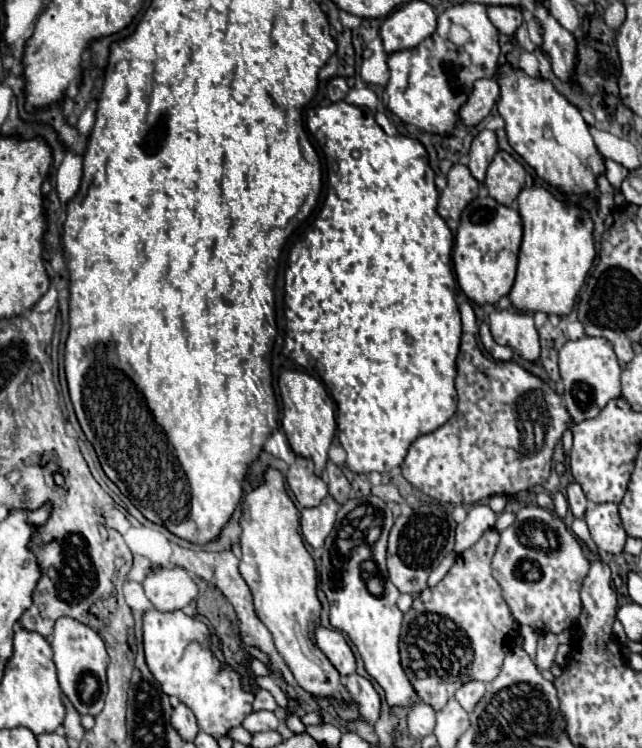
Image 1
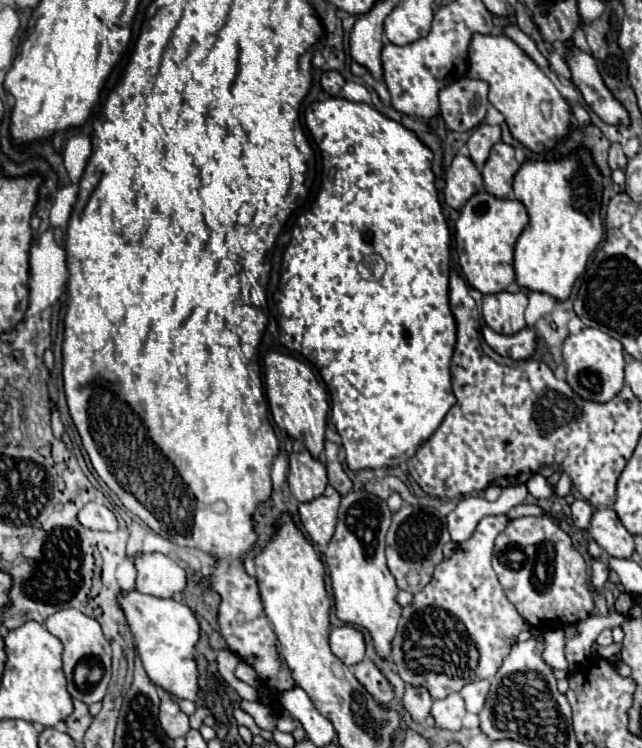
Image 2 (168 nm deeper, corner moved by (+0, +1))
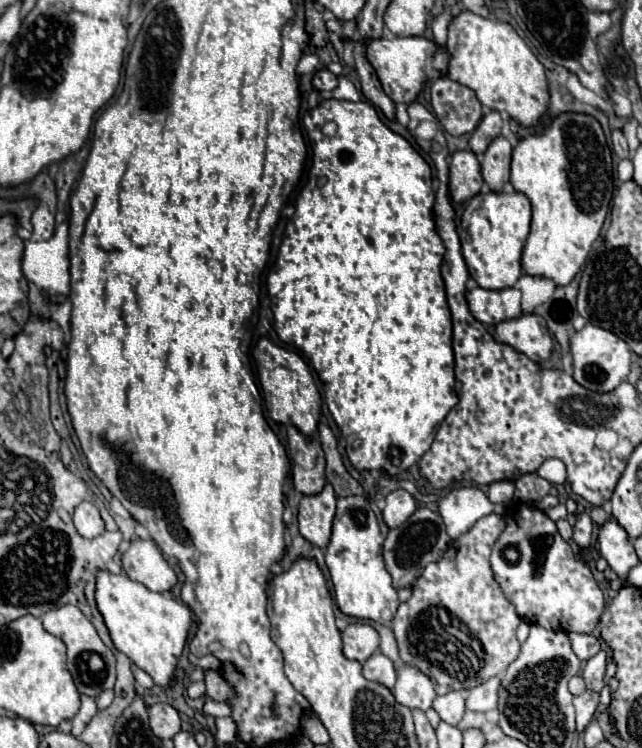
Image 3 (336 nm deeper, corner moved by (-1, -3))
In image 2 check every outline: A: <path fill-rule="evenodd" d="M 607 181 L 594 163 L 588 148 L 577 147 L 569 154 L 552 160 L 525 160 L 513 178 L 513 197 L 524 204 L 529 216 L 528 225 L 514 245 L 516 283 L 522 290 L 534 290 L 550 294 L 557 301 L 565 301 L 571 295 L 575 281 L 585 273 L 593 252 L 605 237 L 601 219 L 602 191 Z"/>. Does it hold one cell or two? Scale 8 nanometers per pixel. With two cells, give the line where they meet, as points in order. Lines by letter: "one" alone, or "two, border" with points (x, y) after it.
A: one

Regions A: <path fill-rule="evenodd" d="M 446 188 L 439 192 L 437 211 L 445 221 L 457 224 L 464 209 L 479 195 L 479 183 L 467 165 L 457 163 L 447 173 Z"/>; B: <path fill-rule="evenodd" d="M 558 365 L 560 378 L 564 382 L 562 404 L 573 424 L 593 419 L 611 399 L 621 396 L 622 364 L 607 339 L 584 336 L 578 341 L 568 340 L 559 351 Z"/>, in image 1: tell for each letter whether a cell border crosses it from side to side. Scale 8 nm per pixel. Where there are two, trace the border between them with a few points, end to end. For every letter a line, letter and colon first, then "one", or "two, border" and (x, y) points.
A: one
B: one

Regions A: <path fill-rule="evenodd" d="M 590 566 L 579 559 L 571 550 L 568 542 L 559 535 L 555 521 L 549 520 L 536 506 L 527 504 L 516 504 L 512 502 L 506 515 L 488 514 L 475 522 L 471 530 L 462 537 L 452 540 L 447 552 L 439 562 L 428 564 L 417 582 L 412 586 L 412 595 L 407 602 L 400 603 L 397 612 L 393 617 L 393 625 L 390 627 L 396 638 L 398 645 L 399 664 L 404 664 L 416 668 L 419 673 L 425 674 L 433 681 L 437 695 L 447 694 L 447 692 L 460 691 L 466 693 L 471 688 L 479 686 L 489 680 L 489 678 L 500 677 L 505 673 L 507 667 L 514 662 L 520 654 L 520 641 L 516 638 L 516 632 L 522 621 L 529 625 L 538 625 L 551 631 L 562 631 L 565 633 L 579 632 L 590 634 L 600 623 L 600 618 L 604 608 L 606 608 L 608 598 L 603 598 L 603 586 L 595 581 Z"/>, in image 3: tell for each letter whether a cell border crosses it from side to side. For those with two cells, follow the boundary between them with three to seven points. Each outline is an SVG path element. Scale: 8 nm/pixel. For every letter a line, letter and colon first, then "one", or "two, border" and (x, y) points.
A: two, border (504, 515), (506, 524), (492, 545), (489, 564), (494, 580), (504, 597), (522, 620)

